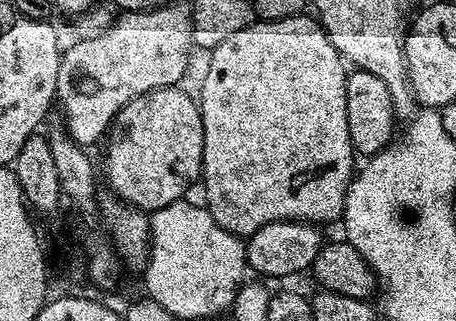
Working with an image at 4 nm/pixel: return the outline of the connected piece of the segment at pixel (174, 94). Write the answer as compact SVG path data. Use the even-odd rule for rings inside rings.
M171 86L168 88L157 88L148 94L140 94L140 98L132 98L130 104L126 104L114 116L114 122L108 129L108 141L110 145L106 148L106 180L110 183L112 191L118 195L119 201L125 202L135 208L142 209L147 214L154 213L158 208L166 207L170 203L183 199L185 193L193 184L199 183L202 175L202 155L204 154L204 126L202 125L202 110L197 99L194 100L182 89L182 86Z

